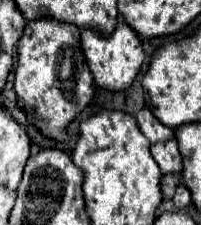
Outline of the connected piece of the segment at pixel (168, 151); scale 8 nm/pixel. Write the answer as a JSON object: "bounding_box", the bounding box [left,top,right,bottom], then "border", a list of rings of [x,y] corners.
{"bounding_box":[151,137,183,173],"border":[[[175,137],[151,145],[151,155],[155,157],[155,161],[163,173],[181,173],[183,157],[181,157]]]}

